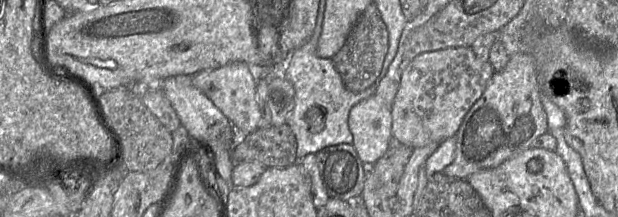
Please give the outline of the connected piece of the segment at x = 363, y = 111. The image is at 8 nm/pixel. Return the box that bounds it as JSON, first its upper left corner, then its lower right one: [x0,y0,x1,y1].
[348,94,393,166]

